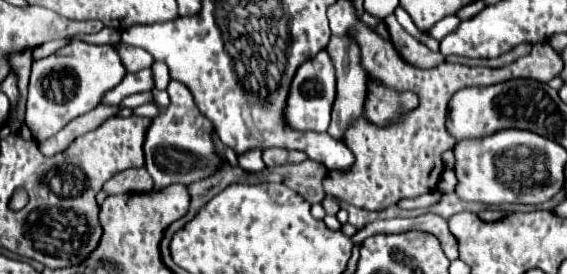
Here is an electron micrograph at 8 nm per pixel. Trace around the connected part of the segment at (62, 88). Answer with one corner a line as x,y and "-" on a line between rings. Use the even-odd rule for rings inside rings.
75,40
55,54
33,62
25,102
25,124
33,132
35,140
47,140
73,118
93,110
103,92
117,86
125,74
125,64
121,62
121,56
113,44
97,46

